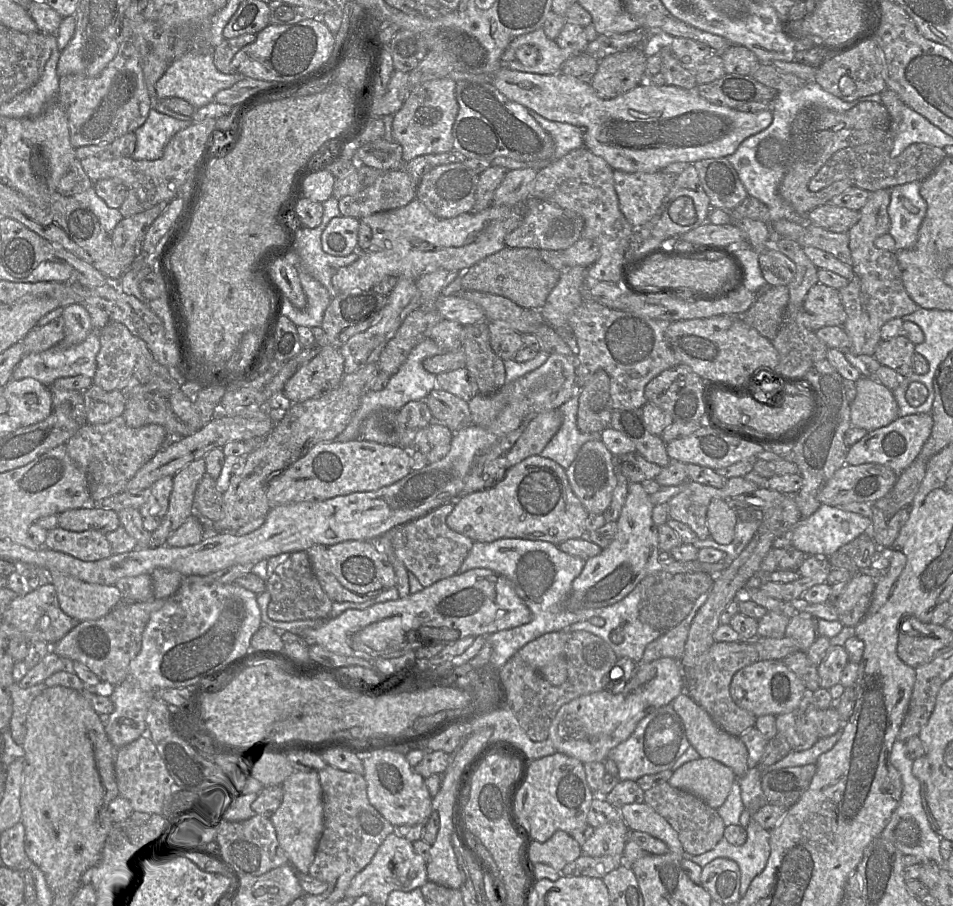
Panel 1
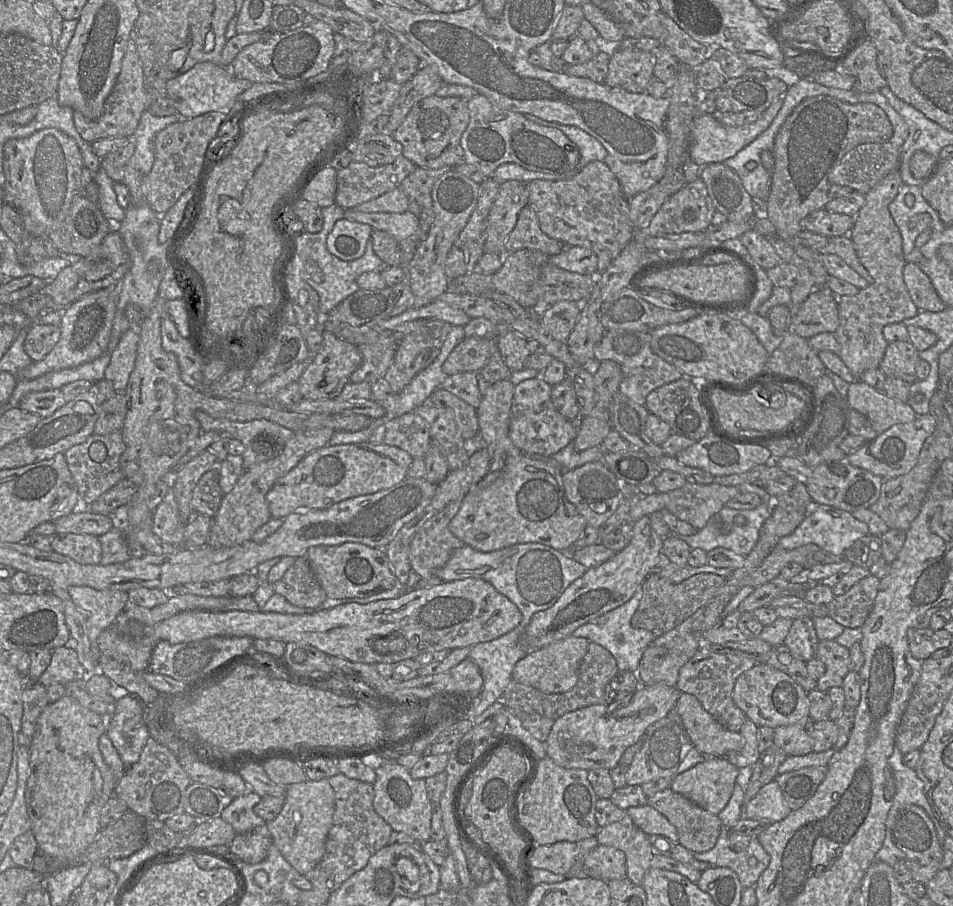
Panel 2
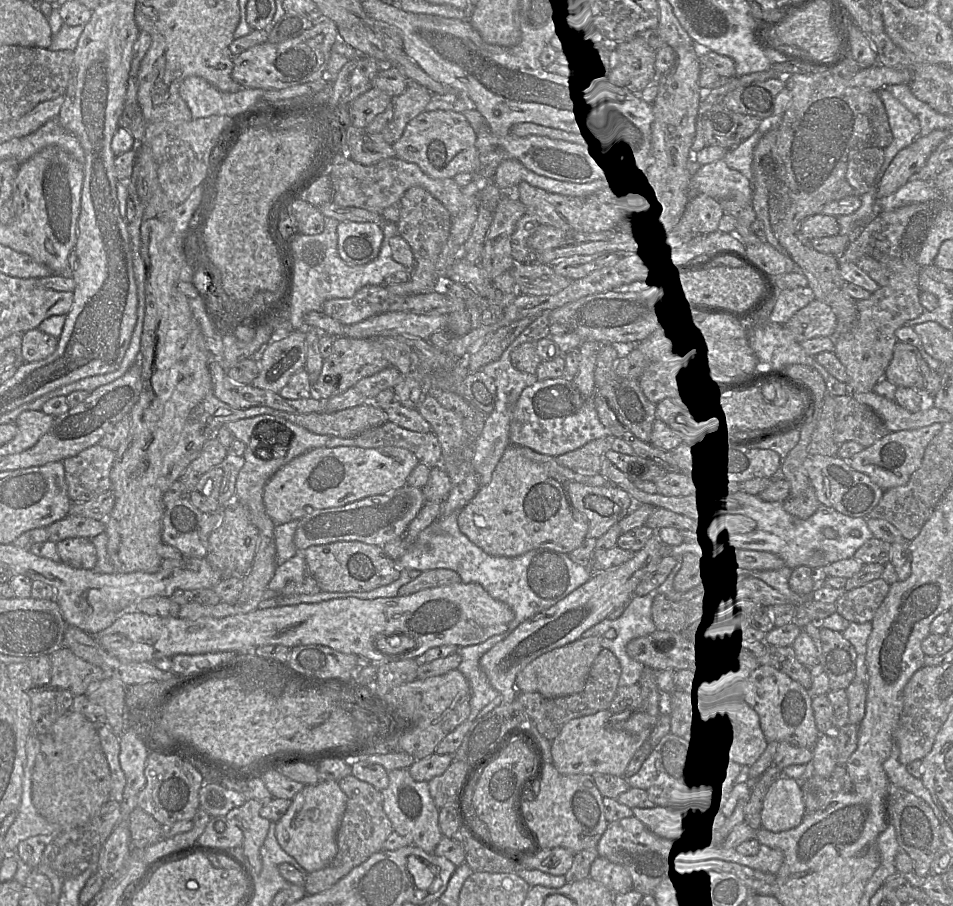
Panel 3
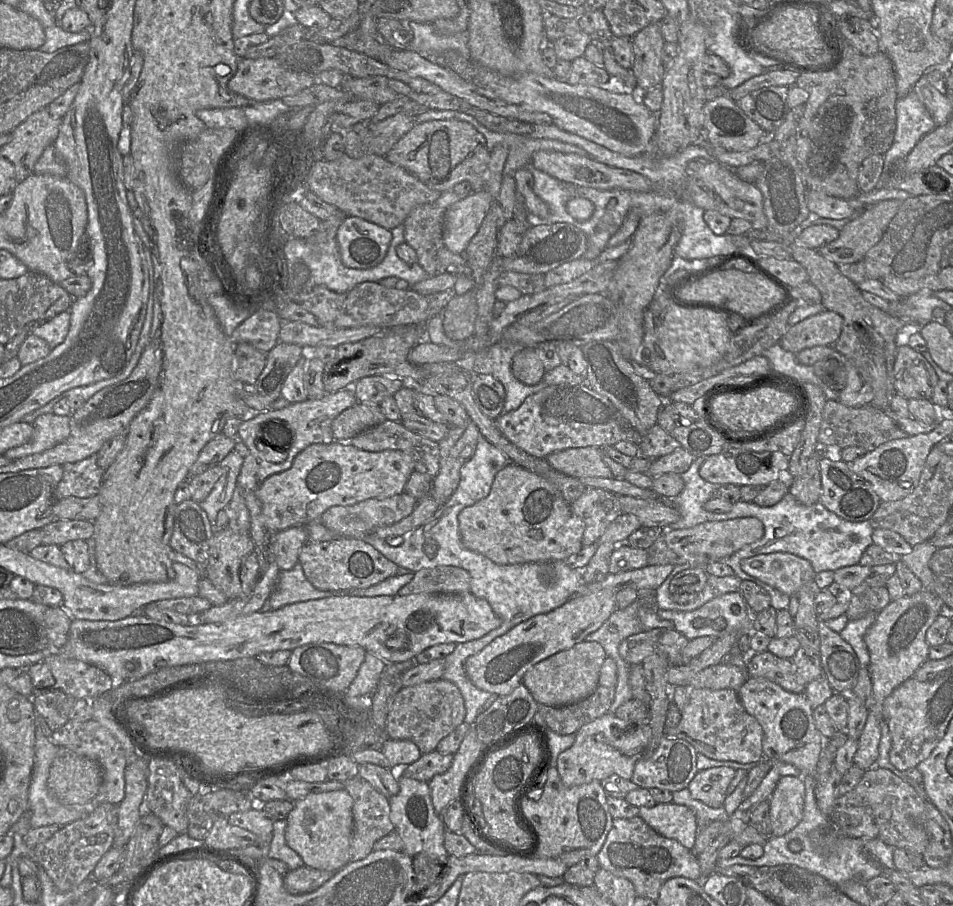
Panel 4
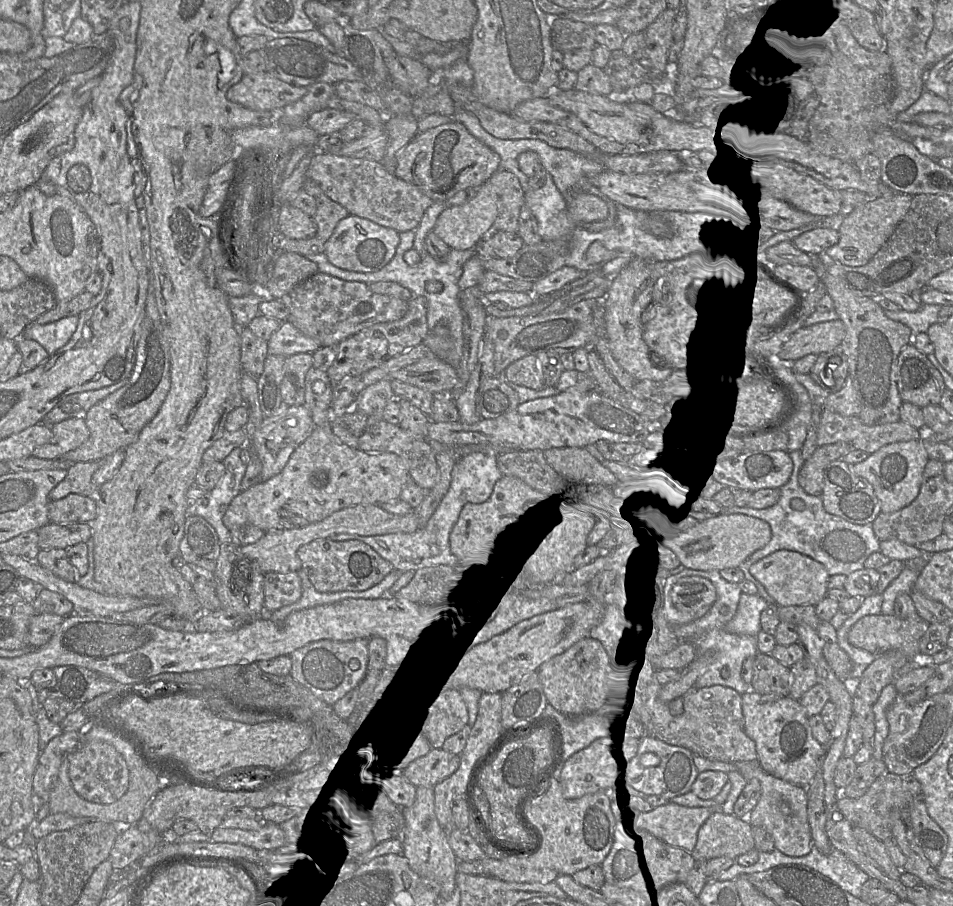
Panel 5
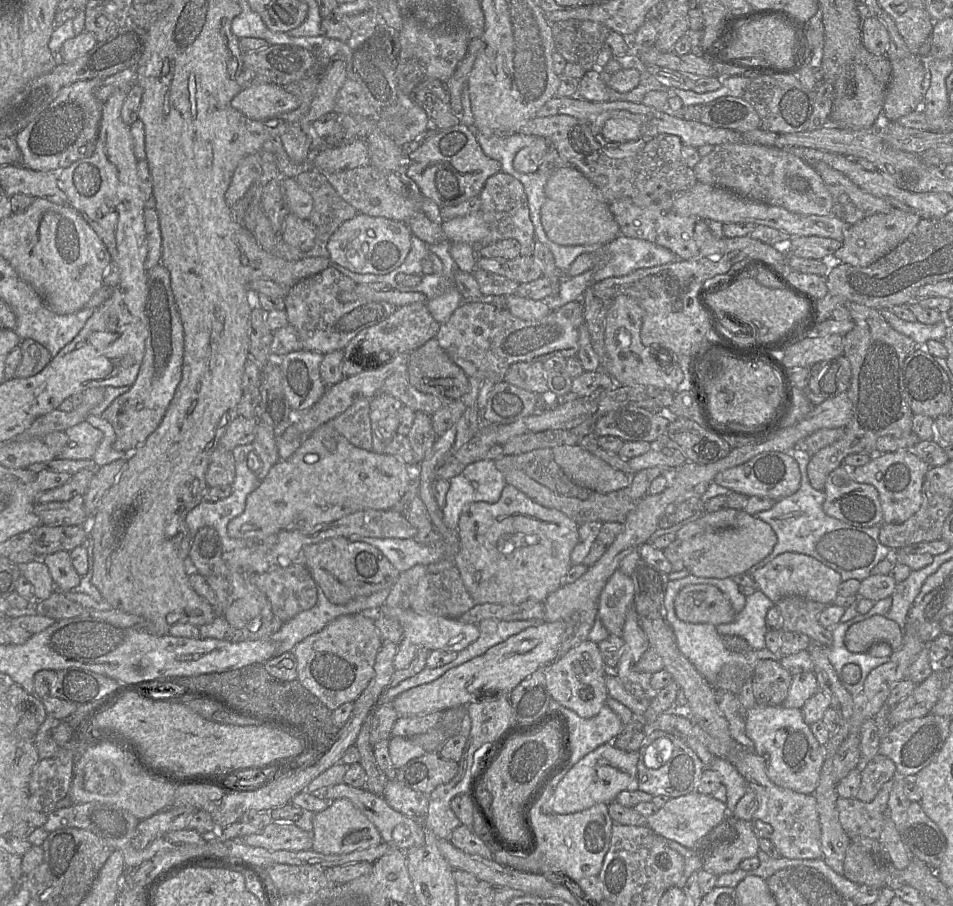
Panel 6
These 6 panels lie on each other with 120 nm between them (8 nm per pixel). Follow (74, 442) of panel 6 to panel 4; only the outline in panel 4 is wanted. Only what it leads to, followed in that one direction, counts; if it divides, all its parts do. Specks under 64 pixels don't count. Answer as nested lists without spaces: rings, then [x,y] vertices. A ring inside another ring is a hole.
[[[42,414],[32,423],[34,432],[29,441],[8,449],[3,456],[10,461],[41,453],[63,442],[70,434],[70,415]]]

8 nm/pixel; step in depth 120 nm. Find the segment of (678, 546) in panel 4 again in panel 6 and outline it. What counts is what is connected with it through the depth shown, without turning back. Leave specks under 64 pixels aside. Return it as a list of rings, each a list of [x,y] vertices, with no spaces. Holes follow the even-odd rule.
[[[741,510],[735,526],[684,540],[679,546],[679,554],[691,575],[717,579],[732,578],[745,573],[766,558],[773,551],[776,543],[776,533],[768,523]]]

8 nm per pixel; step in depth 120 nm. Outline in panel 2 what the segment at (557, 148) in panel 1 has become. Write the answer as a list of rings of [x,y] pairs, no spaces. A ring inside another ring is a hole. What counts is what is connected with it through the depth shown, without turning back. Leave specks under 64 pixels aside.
[[[525,114],[527,120],[536,124],[556,128],[565,134],[578,148],[580,159],[578,170],[592,161],[604,162],[607,156],[605,147],[593,136],[576,126],[562,125],[557,122],[549,122],[532,114]]]

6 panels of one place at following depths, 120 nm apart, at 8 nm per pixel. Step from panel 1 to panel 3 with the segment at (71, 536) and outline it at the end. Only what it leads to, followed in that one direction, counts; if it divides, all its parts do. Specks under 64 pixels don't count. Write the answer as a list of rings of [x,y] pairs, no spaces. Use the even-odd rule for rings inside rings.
[[[67,538],[56,545],[61,562],[71,567],[92,570],[97,563],[97,551],[91,539]]]

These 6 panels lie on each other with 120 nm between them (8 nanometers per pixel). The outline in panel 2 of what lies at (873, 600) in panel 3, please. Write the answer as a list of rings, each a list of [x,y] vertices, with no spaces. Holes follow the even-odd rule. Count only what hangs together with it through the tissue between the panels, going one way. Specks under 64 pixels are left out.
[[[870,574],[827,605],[829,616],[845,628],[861,628],[873,609],[880,580]]]

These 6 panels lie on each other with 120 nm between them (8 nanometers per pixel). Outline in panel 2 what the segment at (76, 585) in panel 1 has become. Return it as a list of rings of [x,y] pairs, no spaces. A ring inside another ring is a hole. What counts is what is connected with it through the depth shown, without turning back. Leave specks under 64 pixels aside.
[[[72,586],[68,592],[74,604],[87,617],[91,654],[98,667],[100,658],[98,637],[122,617],[129,605],[128,592],[102,591],[88,586]]]

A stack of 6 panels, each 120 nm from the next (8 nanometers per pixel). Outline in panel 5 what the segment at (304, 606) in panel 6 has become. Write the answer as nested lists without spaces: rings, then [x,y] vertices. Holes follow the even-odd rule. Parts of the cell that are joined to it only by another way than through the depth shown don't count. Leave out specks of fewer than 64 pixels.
[[[268,572],[264,575],[264,607],[274,612],[295,603],[302,595],[301,580],[297,572]]]

